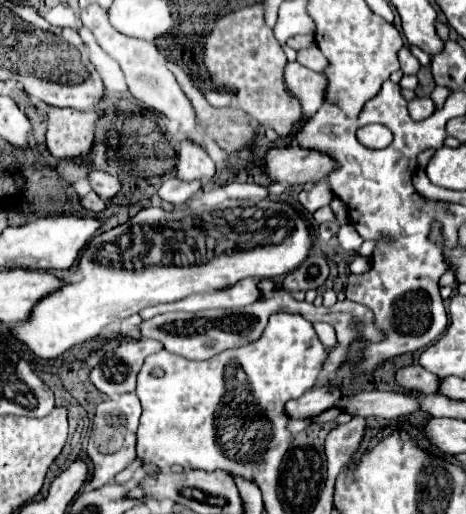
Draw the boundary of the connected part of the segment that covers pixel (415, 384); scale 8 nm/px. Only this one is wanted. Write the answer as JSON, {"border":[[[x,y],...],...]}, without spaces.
{"border":[[[411,364],[405,368],[399,368],[395,374],[395,384],[423,394],[423,396],[441,396],[439,388],[441,388],[441,378],[433,376],[431,372],[425,372],[425,368],[421,368],[421,364]]]}

